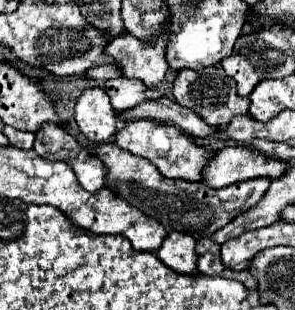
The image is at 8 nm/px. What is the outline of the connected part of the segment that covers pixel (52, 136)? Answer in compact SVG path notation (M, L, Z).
M43 123L35 131L35 147L41 157L51 161L65 161L73 165L81 187L89 193L107 189L107 169L103 161L83 149L73 135L61 129L57 123Z

